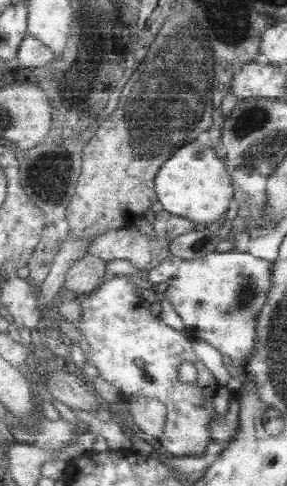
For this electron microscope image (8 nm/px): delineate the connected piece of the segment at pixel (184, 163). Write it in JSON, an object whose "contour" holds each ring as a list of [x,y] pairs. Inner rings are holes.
{"contour":[[[193,141],[177,150],[157,172],[154,190],[159,203],[165,211],[184,217],[194,225],[211,225],[225,216],[230,200],[235,197],[235,185],[227,169],[220,151]]]}

